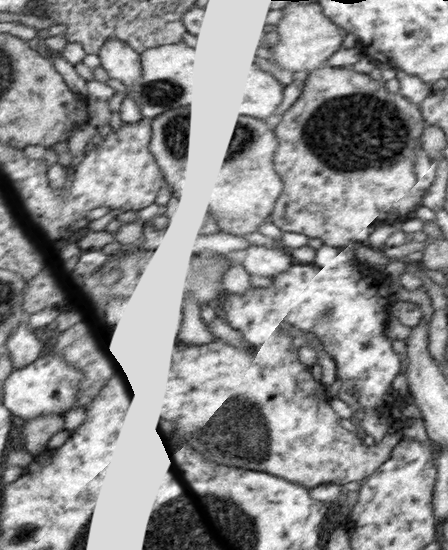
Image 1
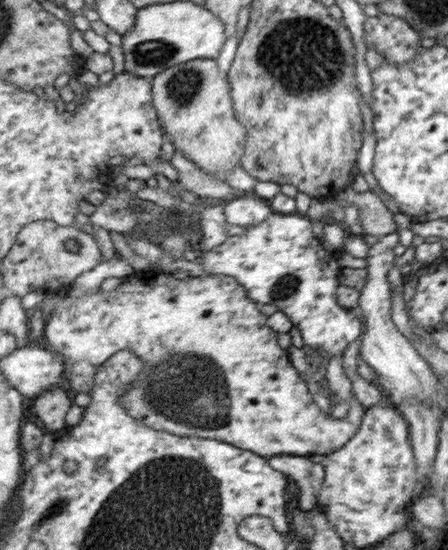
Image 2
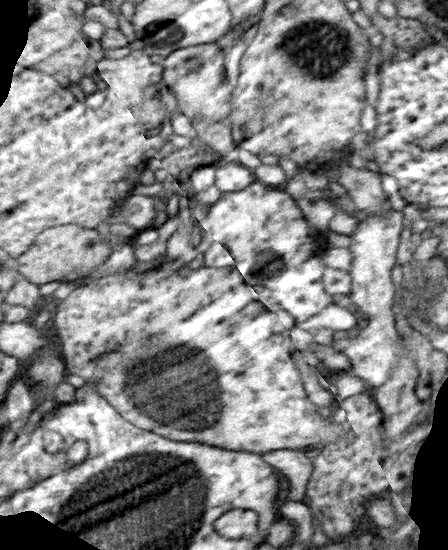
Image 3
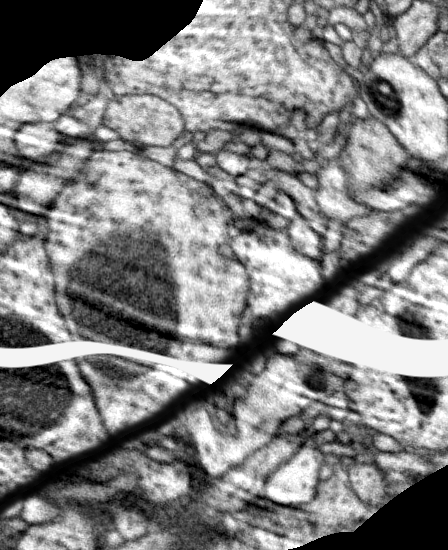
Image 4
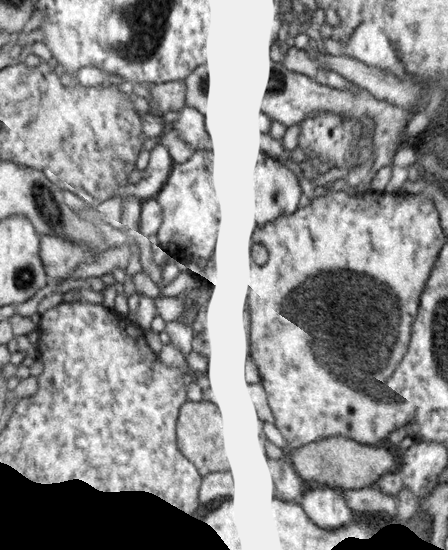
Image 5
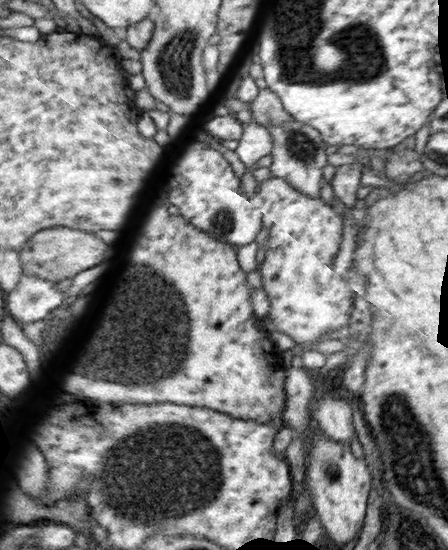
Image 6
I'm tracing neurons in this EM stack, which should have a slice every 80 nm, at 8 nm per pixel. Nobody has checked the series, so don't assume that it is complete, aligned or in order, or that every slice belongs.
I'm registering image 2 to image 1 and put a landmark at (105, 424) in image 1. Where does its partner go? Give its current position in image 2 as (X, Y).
(114, 401)

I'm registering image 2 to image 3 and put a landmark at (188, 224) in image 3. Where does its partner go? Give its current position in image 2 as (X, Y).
(178, 236)

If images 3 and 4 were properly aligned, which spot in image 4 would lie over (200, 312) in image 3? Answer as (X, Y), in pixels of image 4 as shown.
(196, 281)

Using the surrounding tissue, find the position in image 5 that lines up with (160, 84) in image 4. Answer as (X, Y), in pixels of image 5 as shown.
(163, 452)

